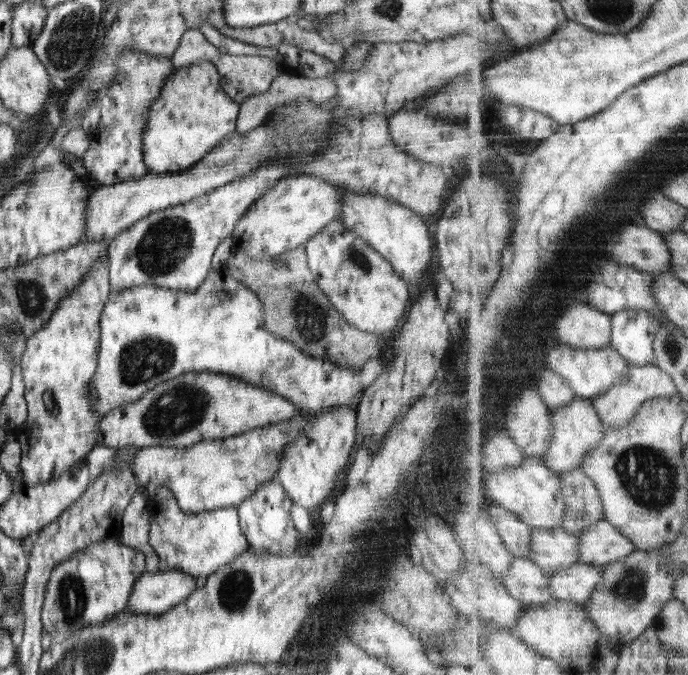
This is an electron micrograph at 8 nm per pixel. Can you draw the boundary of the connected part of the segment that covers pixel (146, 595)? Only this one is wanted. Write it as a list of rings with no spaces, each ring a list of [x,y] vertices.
[[[175,570],[145,572],[136,579],[126,609],[122,611],[132,611],[137,615],[161,615],[168,612],[168,609],[184,603],[184,600],[198,589],[201,582],[202,580],[195,576]]]

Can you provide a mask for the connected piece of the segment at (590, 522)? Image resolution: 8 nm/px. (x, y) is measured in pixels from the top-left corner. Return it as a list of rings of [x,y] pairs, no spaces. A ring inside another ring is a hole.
[[[584,468],[562,472],[561,475],[563,476],[563,491],[568,504],[571,505],[563,526],[570,534],[582,537],[582,535],[586,535],[586,531],[590,527],[594,527],[594,525],[598,525],[598,522],[607,519],[607,508],[605,507],[604,497],[602,496],[599,484]]]

